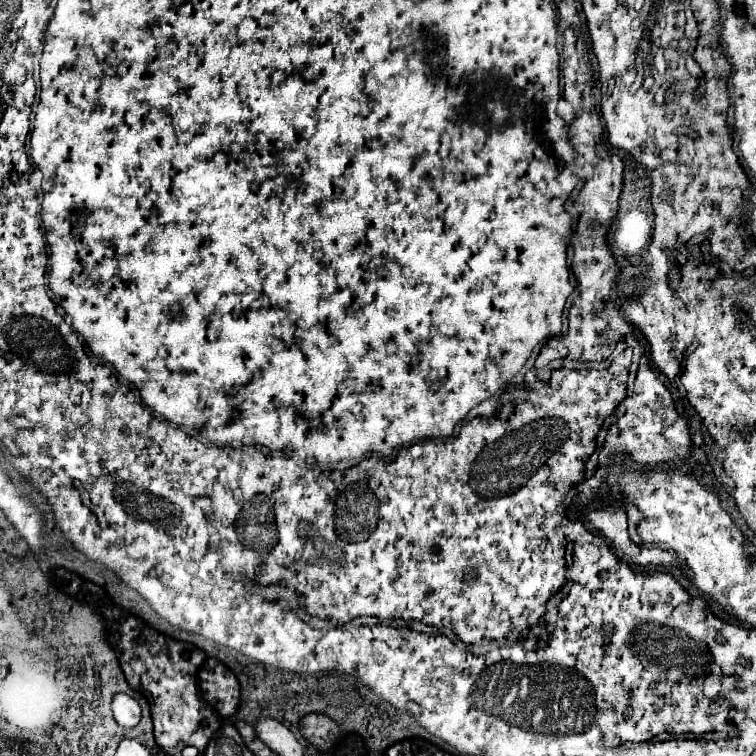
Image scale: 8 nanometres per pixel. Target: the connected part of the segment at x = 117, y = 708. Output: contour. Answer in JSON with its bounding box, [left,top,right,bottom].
[112,694,142,728]

